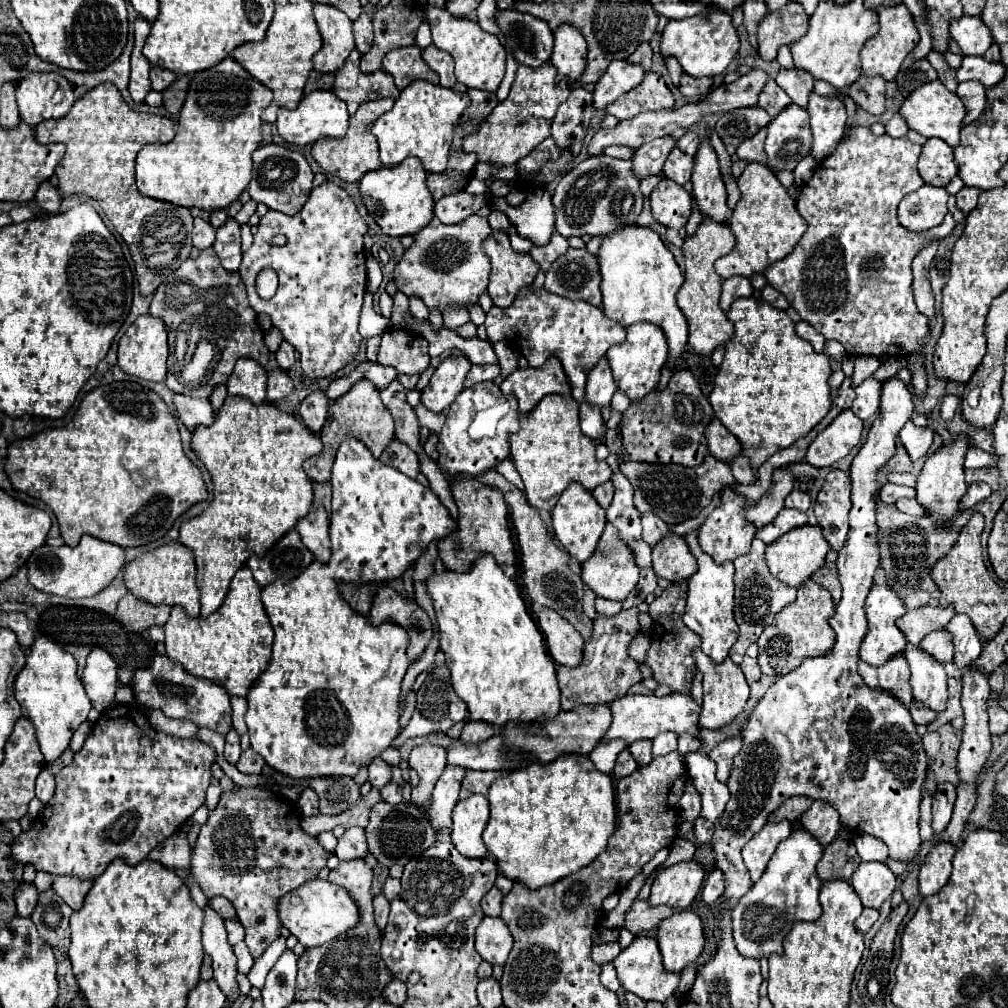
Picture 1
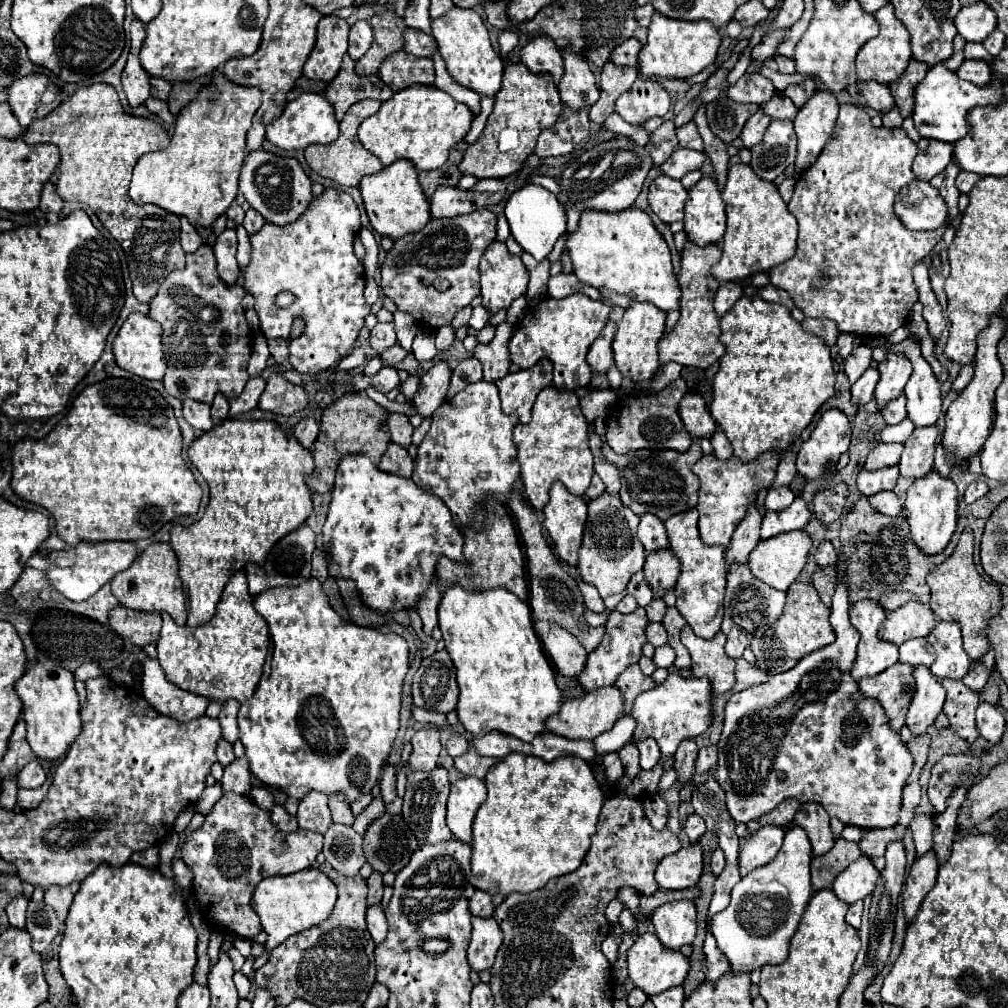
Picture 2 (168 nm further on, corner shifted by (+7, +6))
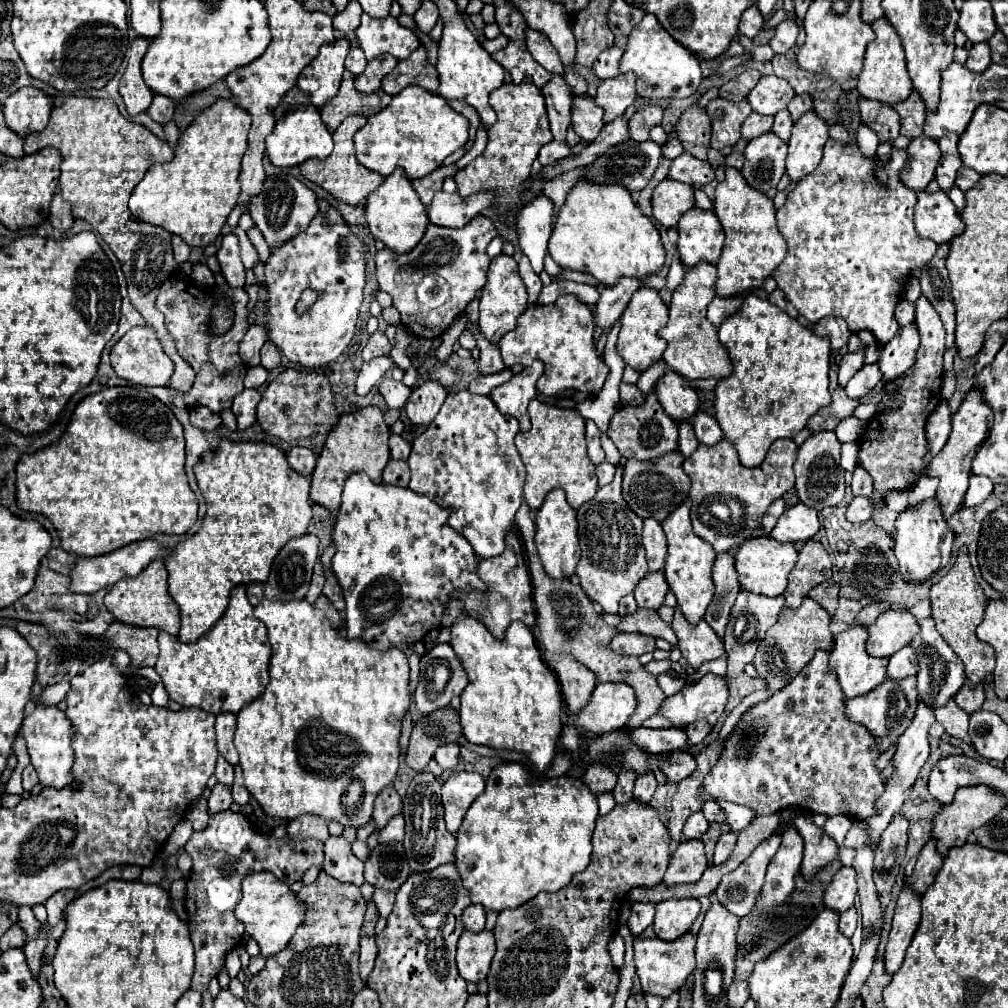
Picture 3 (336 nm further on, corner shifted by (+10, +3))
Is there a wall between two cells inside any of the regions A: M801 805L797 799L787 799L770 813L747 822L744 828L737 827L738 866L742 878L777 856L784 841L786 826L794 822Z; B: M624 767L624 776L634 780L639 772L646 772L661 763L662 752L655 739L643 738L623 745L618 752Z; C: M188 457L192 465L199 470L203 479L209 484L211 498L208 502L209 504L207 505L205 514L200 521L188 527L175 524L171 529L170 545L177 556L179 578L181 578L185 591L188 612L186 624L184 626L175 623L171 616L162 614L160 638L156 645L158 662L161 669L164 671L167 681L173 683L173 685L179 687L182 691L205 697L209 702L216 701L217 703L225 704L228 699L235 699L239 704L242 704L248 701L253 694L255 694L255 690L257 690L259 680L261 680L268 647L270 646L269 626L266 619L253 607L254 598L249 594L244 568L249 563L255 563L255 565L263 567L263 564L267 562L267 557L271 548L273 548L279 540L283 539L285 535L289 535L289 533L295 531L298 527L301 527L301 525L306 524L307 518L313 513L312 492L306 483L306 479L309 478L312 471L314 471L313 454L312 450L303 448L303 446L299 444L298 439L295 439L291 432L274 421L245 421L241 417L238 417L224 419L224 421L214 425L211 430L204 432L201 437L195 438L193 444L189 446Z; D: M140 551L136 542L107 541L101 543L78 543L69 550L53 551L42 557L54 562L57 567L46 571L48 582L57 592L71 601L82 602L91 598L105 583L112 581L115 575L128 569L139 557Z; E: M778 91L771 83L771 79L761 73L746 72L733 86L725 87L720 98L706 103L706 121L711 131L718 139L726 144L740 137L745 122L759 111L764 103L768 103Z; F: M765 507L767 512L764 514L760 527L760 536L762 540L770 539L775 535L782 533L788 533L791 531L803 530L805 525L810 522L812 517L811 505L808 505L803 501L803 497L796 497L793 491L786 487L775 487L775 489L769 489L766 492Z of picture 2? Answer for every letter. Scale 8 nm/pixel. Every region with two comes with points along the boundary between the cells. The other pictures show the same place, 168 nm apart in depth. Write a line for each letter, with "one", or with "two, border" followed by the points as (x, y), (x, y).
A: two, border (743, 828), (750, 833), (766, 825), (781, 826), (784, 829)
B: two, border (636, 743), (639, 753), (639, 766), (642, 771)
C: two, border (243, 570), (237, 570), (227, 580), (214, 614), (209, 620), (194, 627), (185, 624)
D: one
E: two, border (723, 94), (739, 102), (751, 102), (760, 105)
F: two, border (796, 498), (780, 511), (767, 510)

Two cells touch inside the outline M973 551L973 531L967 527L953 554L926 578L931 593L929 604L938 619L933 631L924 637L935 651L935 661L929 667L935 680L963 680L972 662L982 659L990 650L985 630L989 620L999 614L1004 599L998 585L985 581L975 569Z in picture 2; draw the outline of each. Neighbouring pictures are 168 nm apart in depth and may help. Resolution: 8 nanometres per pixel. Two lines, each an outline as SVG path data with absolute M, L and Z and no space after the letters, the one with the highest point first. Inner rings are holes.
M969 527L961 532L955 550L941 566L926 578L930 589L930 606L940 621L953 621L960 627L963 647L971 662L977 662L989 652L990 646L985 630L994 615L998 615L1004 602L997 584L989 583L979 575L973 562L974 536Z
M938 620L933 631L924 639L935 651L935 661L929 667L934 679L963 680L972 662L964 651L959 625L953 621Z

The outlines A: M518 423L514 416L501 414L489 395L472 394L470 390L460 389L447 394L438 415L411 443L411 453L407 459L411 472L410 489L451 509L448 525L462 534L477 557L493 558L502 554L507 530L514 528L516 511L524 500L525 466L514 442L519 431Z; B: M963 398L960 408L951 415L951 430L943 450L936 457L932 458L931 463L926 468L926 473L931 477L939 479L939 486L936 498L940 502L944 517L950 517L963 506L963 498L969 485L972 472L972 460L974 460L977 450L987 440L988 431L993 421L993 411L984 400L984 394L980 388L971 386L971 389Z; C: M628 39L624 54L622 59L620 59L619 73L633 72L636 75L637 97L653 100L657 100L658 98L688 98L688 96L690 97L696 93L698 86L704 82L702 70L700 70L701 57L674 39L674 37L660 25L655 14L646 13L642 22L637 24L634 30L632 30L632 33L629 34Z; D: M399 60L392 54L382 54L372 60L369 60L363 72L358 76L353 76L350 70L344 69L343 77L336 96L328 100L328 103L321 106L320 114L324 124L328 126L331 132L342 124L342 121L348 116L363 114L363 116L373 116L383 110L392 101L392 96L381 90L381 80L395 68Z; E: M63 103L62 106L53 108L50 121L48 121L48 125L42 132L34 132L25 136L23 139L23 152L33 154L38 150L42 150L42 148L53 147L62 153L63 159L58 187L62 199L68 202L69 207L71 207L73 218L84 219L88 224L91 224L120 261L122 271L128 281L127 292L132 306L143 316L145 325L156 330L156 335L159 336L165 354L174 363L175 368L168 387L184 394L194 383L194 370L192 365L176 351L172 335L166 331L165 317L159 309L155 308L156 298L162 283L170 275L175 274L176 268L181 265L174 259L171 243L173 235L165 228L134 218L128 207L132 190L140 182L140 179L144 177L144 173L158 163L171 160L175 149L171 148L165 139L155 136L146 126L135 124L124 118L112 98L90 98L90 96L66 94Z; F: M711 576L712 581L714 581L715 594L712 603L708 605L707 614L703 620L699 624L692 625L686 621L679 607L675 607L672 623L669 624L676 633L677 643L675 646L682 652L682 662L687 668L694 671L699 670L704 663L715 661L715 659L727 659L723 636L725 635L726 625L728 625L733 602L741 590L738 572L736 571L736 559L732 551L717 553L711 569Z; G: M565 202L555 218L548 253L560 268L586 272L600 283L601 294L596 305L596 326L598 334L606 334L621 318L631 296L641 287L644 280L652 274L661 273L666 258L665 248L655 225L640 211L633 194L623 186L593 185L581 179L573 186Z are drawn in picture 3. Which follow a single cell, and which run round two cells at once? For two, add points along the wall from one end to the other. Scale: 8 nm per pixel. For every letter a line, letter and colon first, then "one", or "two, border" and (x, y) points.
A: one
B: one
C: one
D: two, border (355, 77), (353, 84), (360, 91), (368, 93), (380, 89)
E: one
F: two, border (703, 620), (713, 629), (722, 638)
G: two, border (642, 283), (639, 280), (622, 279), (617, 284), (601, 288)

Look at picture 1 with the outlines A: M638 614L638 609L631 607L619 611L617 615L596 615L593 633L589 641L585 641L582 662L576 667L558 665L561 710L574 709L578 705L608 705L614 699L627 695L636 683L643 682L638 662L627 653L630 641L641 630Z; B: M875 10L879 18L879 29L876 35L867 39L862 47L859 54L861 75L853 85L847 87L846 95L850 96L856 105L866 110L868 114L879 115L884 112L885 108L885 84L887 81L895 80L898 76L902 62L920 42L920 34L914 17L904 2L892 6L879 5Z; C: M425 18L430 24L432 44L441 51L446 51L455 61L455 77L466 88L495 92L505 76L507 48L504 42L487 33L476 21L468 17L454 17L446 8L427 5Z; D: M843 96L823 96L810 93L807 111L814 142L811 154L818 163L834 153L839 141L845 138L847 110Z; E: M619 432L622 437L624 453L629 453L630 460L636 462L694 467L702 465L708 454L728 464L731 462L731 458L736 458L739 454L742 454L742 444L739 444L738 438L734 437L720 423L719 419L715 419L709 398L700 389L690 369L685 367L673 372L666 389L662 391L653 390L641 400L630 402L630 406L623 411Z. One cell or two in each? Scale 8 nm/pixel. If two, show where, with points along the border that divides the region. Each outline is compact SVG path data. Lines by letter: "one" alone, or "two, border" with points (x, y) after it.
A: one
B: two, border (861, 74), (863, 73), (867, 76), (879, 75), (886, 82)
C: one
D: one
E: two, border (714, 418), (705, 428), (706, 444), (709, 453)

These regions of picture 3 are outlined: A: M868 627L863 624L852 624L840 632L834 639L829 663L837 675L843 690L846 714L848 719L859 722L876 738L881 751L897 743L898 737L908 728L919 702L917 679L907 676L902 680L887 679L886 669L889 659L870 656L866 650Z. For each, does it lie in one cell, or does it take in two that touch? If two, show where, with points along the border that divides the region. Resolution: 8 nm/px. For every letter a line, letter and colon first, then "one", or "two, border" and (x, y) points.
A: two, border (886, 680), (865, 694), (845, 699)

